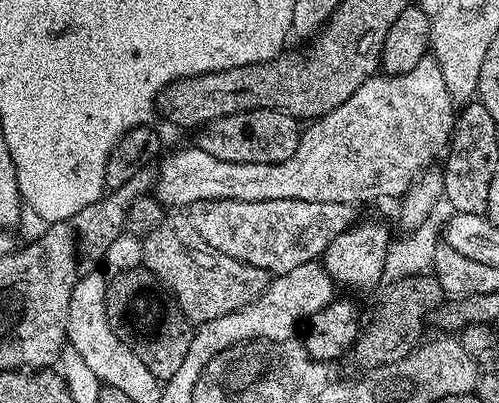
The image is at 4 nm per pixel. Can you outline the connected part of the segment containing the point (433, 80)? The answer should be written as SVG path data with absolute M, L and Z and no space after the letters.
M427 57L414 66L414 69L404 75L390 75L377 73L371 79L367 79L364 84L357 89L354 97L342 101L338 109L320 116L319 119L313 119L307 124L308 128L300 131L300 140L298 149L294 149L294 154L286 157L286 161L281 163L235 163L234 161L222 161L218 157L210 157L199 145L184 147L181 151L176 151L173 155L165 154L159 160L158 168L154 175L154 196L164 207L176 207L172 209L188 209L193 203L200 203L203 199L233 199L234 201L314 201L315 203L351 203L361 205L360 203L372 203L375 199L393 199L399 200L407 191L412 188L413 183L420 178L423 171L429 170L433 166L432 158L436 154L443 152L450 142L452 129L456 125L456 116L458 114L457 104L454 102L451 93L446 89L446 81L442 81L440 66L435 58Z

